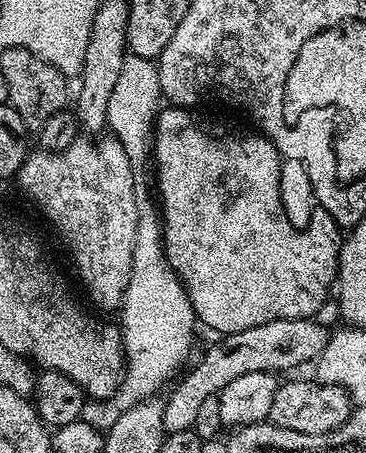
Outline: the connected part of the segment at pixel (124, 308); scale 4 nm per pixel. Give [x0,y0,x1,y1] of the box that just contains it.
[84,63,196,427]

